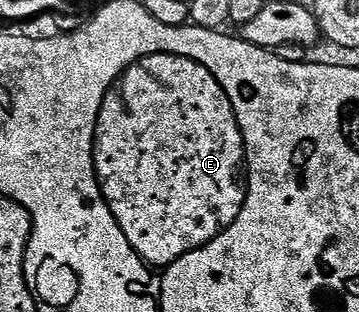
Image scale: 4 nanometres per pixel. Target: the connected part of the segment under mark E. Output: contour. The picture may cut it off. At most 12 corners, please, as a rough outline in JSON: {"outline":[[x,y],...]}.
{"outline":[[137,54],[89,163],[141,261],[245,203],[237,117],[201,58]]}

